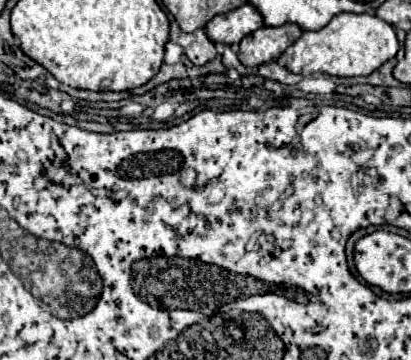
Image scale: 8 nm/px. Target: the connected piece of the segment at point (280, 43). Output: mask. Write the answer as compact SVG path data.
M283 24L277 28L263 26L241 40L239 60L243 66L261 66L277 60L303 30L297 24Z

